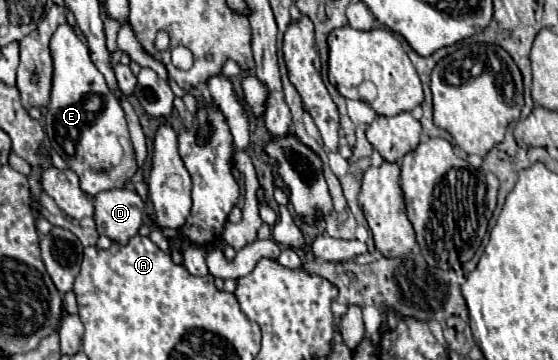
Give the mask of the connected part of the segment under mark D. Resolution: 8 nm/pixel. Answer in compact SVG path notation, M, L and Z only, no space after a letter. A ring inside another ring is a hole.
M112 188L94 196L94 220L100 234L126 242L142 226L144 202L132 188Z

